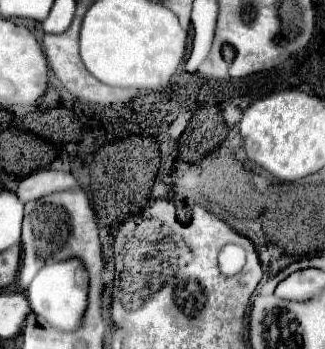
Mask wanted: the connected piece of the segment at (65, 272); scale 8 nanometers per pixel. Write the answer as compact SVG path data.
M68 259L62 263L44 265L32 279L26 297L36 315L46 319L56 329L70 331L70 329L78 329L78 321L82 319L82 313L86 309L86 293L88 293L88 273L82 261Z

